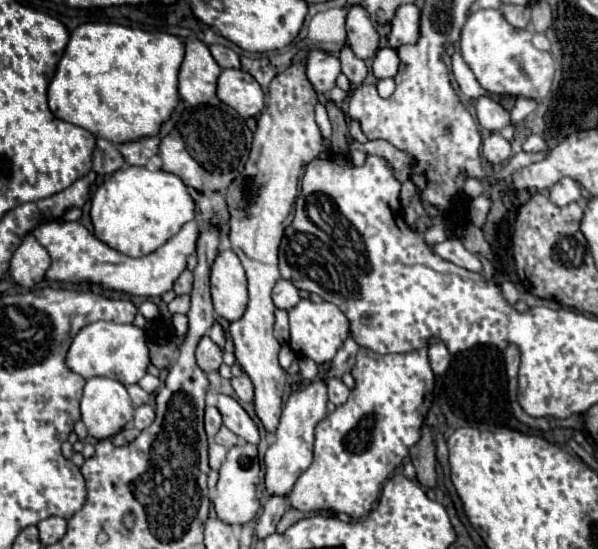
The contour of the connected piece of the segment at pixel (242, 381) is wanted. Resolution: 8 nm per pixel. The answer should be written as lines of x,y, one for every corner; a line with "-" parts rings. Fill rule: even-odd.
245,373
241,377
233,377
231,383
233,383
233,389
241,401
245,401
245,403
253,401
253,383

